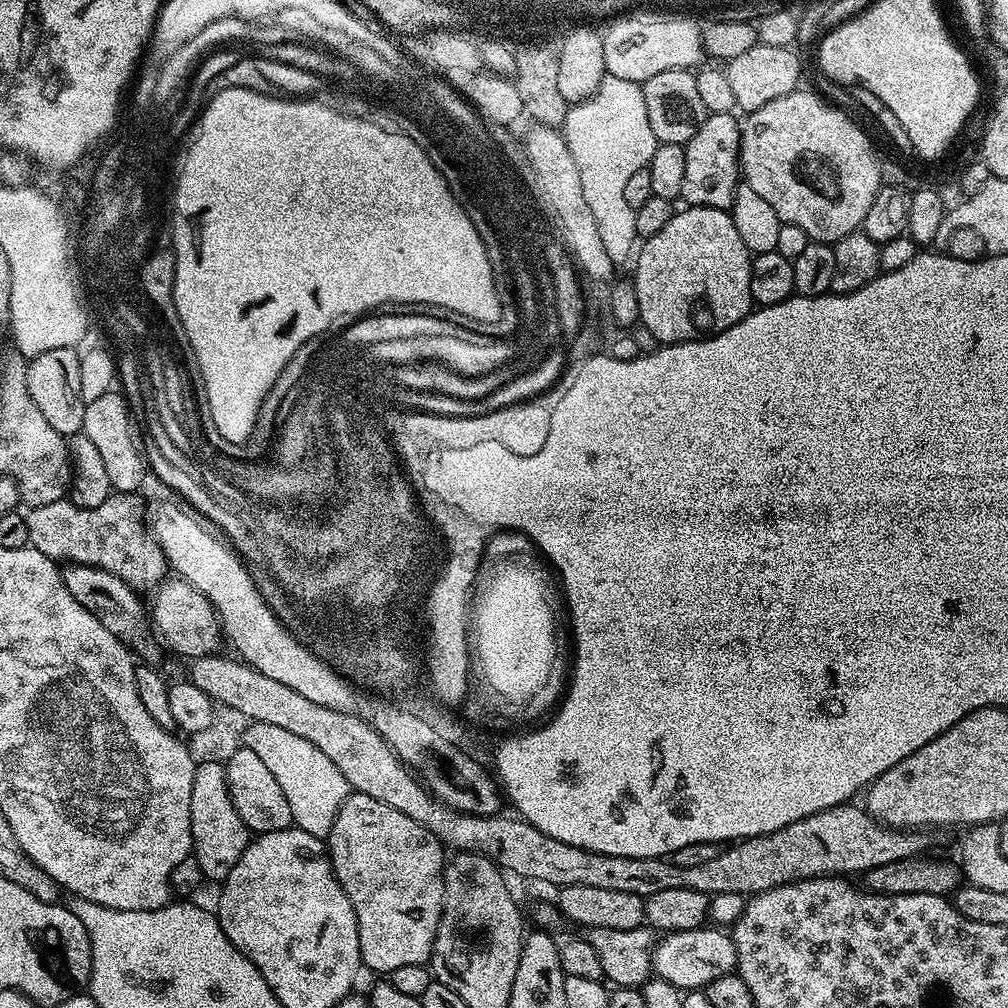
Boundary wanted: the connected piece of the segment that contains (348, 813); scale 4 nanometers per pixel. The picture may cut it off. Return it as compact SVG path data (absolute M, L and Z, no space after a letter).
M352 792L334 819L326 839L326 851L332 860L332 869L344 893L354 906L358 922L358 942L363 967L372 972L387 974L398 966L427 965L432 958L432 947L444 909L445 845L433 832L426 830L414 818L406 818L402 810L378 802L361 792Z

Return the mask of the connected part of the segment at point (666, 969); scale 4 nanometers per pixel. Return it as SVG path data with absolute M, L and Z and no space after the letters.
M714 926L667 933L652 951L653 973L681 990L703 989L718 978L731 975L736 964L737 948L731 935Z

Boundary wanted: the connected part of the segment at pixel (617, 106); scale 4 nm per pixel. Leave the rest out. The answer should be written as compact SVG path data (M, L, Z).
M605 75L604 81L593 96L583 102L573 103L569 107L562 131L566 146L570 146L570 155L578 166L578 174L582 174L582 190L586 194L586 202L590 202L594 222L598 222L598 234L602 234L606 254L610 254L613 262L620 262L628 255L631 257L637 247L638 237L634 226L636 213L630 206L626 206L626 182L635 171L647 168L650 158L654 158L654 150L658 143L654 138L654 130L650 130L650 118L646 118L643 87L626 78Z

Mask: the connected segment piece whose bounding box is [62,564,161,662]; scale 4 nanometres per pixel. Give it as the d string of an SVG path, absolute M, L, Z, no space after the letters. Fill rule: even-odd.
M68 564L62 575L66 590L70 590L74 599L81 606L86 606L86 610L90 610L90 614L94 614L94 618L98 618L98 622L102 622L102 626L106 626L106 630L114 634L114 638L121 640L141 661L156 662L160 656L161 641L153 629L149 609L140 605L135 589L114 574L85 564Z

